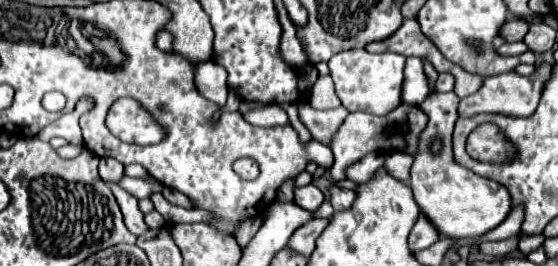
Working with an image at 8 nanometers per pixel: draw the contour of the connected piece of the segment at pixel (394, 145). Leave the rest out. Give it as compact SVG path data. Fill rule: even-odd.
M399 104L399 108L395 108L387 116L373 116L363 112L349 114L329 142L329 148L335 156L335 164L331 168L333 178L345 180L345 168L349 164L361 160L367 152L385 152L385 146L387 150L399 150L413 156L417 150L417 136L425 128L425 124L427 124L427 116L417 106L409 106L409 104Z

